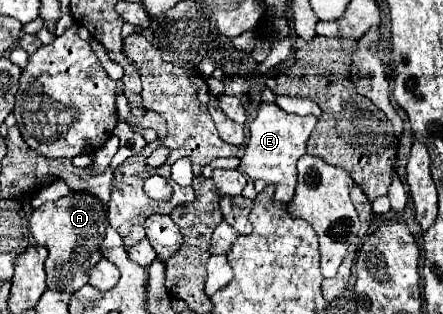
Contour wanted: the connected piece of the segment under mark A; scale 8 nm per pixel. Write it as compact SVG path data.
M71 192L63 200L47 202L33 210L31 214L31 232L37 244L49 250L45 260L47 288L51 290L69 290L75 292L89 280L89 268L101 260L101 242L105 236L105 206L91 194Z

